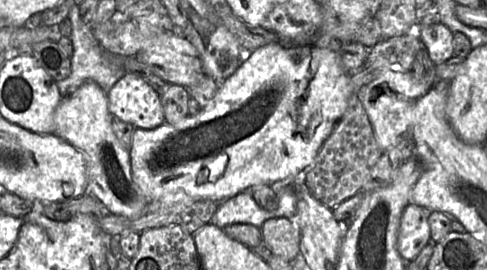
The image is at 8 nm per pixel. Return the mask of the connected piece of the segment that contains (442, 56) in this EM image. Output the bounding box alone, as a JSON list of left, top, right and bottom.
[416,24,454,65]

